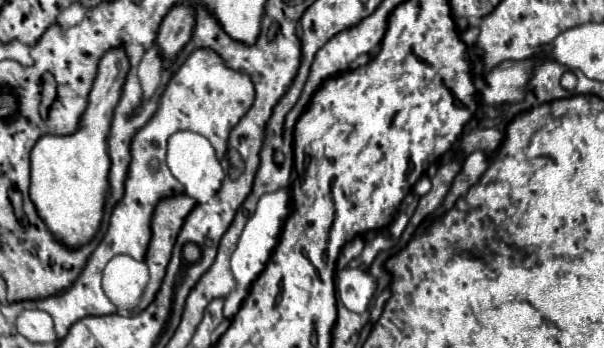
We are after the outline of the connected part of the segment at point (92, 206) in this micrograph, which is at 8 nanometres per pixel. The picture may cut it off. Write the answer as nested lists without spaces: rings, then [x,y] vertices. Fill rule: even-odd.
[[[123,46],[111,48],[99,62],[99,72],[89,94],[89,106],[81,118],[81,128],[73,136],[43,136],[31,152],[31,200],[47,228],[67,246],[87,244],[99,230],[103,204],[109,192],[107,134],[113,110],[121,98],[129,58]]]

